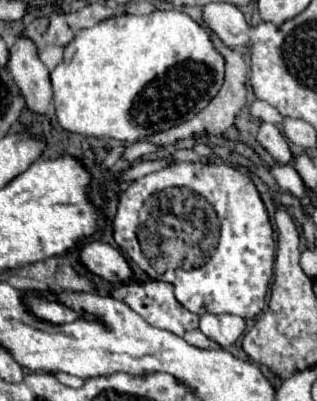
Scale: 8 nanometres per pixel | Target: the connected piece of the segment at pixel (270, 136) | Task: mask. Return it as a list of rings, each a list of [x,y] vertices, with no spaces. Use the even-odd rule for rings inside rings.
[[[261,123],[259,133],[257,133],[257,141],[275,161],[281,161],[281,163],[291,161],[293,153],[291,153],[291,149],[287,145],[287,139],[279,131],[279,127],[275,127],[271,123]]]

